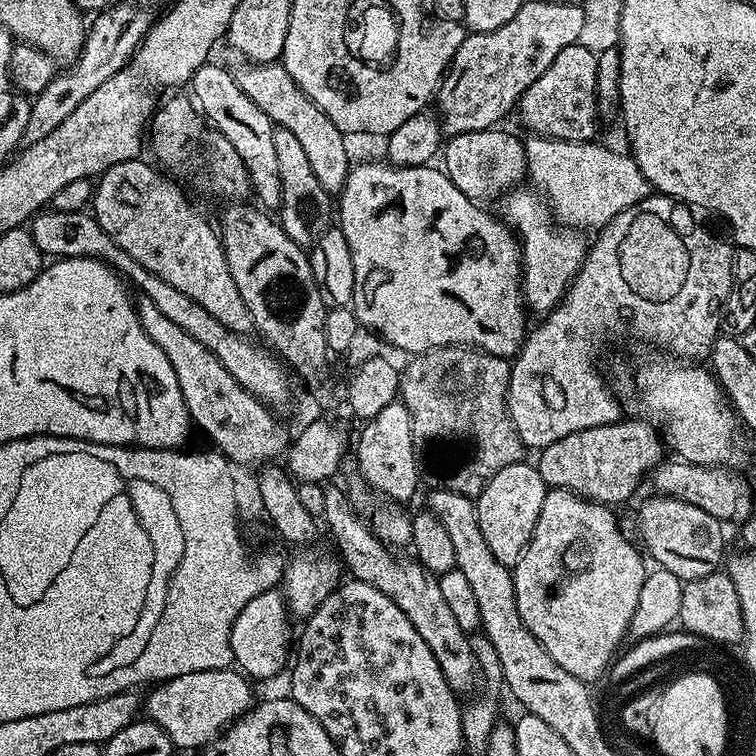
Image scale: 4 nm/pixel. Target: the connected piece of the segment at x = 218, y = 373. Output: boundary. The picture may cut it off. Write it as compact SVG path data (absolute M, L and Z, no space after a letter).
M141 295L135 305L150 342L154 342L154 346L158 346L158 350L170 358L170 366L174 366L178 374L178 386L182 386L182 398L193 425L197 429L201 428L233 465L263 466L279 461L289 447L290 432L288 436L287 430L272 417L275 415L256 397L251 396L232 377L230 370L226 370L226 366L222 366L222 362L218 362L218 358L210 354L202 342L198 342L198 338L190 338L182 326L170 322L170 318L166 318L166 314L162 314L162 310L150 302L150 298Z

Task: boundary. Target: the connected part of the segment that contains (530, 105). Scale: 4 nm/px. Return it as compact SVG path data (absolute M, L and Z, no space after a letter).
M577 42L566 46L566 50L550 62L546 74L542 74L526 94L522 94L518 105L520 120L529 128L529 133L558 140L592 142L597 139L596 59L595 51L591 52L584 42Z

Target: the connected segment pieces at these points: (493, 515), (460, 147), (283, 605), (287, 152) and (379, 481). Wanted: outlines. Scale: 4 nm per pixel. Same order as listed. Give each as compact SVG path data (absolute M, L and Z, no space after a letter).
M521 462L498 470L498 474L494 474L494 478L490 478L479 496L475 497L482 538L486 538L486 546L490 546L498 562L515 566L522 558L524 547L534 534L538 514L542 514L545 491L546 485L539 467L535 463Z
M497 126L447 137L442 148L442 170L450 182L454 182L454 186L466 194L466 198L477 202L495 201L513 191L528 176L525 141L502 129L503 127Z
M264 591L257 598L252 598L239 611L234 626L231 627L231 652L235 665L251 679L266 680L280 673L287 667L290 658L290 613L287 601L281 591Z
M274 127L274 151L278 158L278 178L282 178L278 223L295 244L311 246L326 229L333 227L333 193L322 190L322 182L314 178L314 169L310 167L306 153L294 139L294 134L290 134L290 130Z
M403 402L385 406L374 418L363 425L360 441L356 444L356 464L364 475L364 480L380 492L392 492L391 499L405 502L416 492L416 484L421 483L416 471L416 455L410 430L410 414Z

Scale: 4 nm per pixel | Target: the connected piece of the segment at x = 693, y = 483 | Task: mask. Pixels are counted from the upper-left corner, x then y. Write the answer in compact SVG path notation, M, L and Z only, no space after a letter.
M665 458L658 466L654 466L646 477L646 484L658 496L669 496L682 502L690 502L690 506L698 506L698 510L706 510L715 520L739 526L750 518L754 511L752 504L752 488L739 471L727 466L711 468L701 464L687 464L679 458Z

